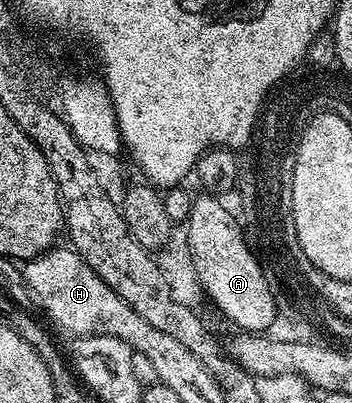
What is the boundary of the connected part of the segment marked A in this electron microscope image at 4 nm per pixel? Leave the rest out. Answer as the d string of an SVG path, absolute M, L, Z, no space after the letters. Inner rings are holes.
M201 194L193 201L193 209L187 221L189 229L190 256L197 271L198 281L202 286L204 295L230 320L233 324L238 324L238 329L249 334L261 334L273 324L273 319L279 316L276 303L269 299L269 292L266 291L265 283L261 280L260 272L257 272L257 265L249 258L249 253L245 250L245 245L238 236L237 228L234 228L232 216L224 209L223 204L215 196Z

